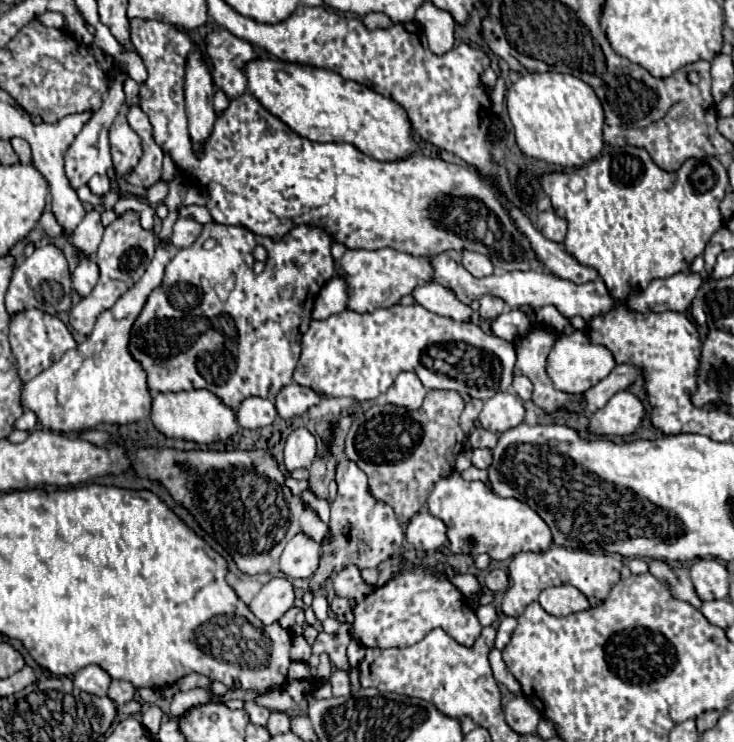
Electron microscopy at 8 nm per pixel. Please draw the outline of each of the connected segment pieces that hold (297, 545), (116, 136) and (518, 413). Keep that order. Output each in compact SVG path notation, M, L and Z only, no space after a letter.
M297 533L283 549L280 569L291 579L307 579L317 569L319 545L305 533Z
M123 111L119 113L119 117L111 125L109 141L111 141L111 157L113 157L113 165L115 165L117 175L133 169L141 157L141 139L129 127Z
M497 393L495 397L485 401L479 413L481 425L493 433L503 433L511 427L517 427L519 423L523 423L523 417L525 407L515 393Z

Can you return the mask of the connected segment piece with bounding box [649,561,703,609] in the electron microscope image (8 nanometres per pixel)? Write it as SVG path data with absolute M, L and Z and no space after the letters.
M649 561L649 573L655 575L657 579L665 581L669 587L671 587L671 593L681 599L681 601L687 601L691 603L693 607L699 609L699 605L703 603L697 593L695 593L695 587L689 579L689 571L687 569L675 569L675 567L669 567L665 561Z

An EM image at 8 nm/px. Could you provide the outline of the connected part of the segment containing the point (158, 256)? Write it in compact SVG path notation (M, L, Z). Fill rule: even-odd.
M157 245L155 257L151 261L151 265L147 267L143 279L139 279L127 293L123 293L123 297L119 297L119 301L103 311L97 317L97 323L91 331L91 335L79 343L75 349L69 349L59 361L55 361L51 367L47 367L43 373L39 373L37 377L33 377L31 381L23 383L23 393L21 393L21 405L29 411L33 411L37 415L37 421L51 431L57 433L77 433L77 431L85 431L85 429L93 429L101 423L109 423L109 425L125 425L125 423L135 423L139 419L149 417L149 409L151 409L151 393L147 389L147 375L143 371L143 367L129 355L129 331L131 325L135 323L135 319L139 317L149 293L161 285L163 279L163 269L169 263L171 253L165 251L161 245Z

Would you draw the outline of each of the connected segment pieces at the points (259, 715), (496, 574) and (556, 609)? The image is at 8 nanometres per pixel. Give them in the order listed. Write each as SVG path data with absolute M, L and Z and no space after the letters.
M247 701L245 703L245 711L249 713L249 717L251 717L251 723L255 723L255 725L267 725L267 719L269 719L269 709L267 707L259 707L259 705L255 705L253 701Z
M491 571L487 575L487 579L485 579L485 587L489 591L495 591L495 593L497 591L505 591L507 585L509 585L509 577L507 577L505 571Z
M559 585L559 587L549 587L539 595L539 605L551 613L551 615L571 615L577 611L589 609L587 597L575 589L573 585Z

